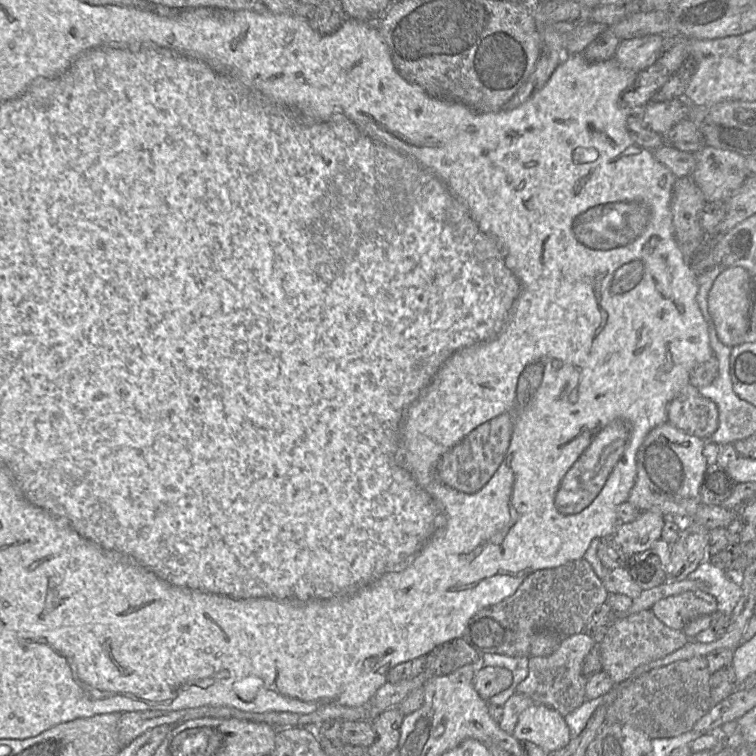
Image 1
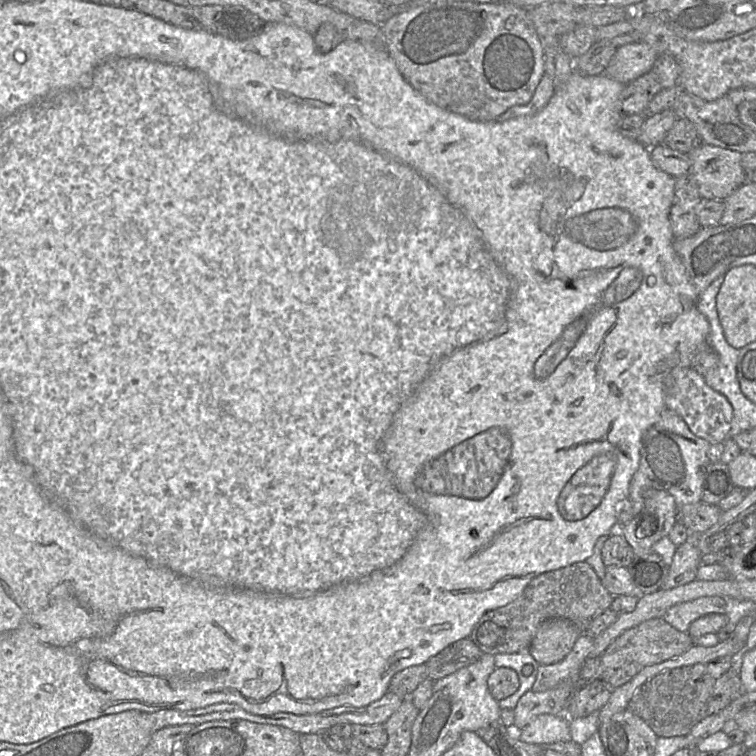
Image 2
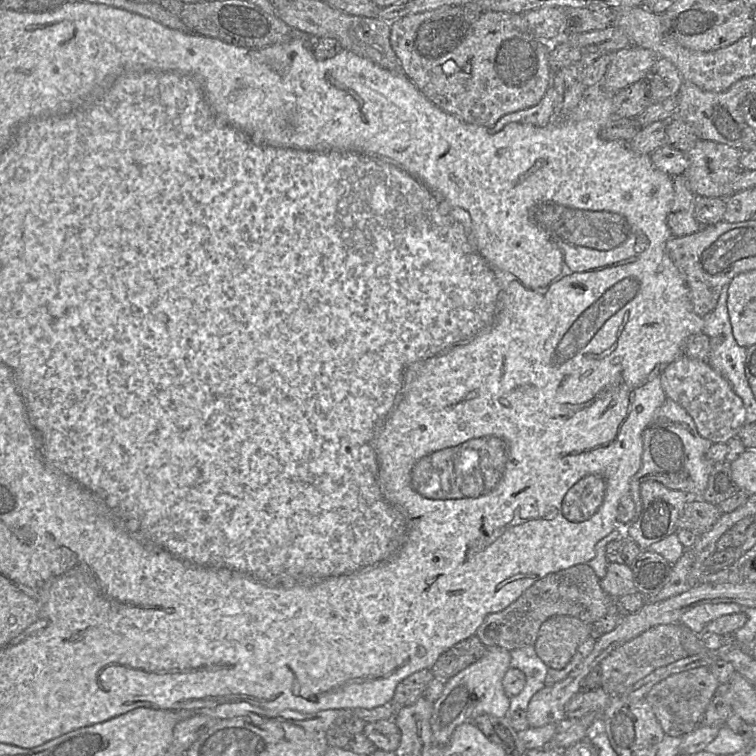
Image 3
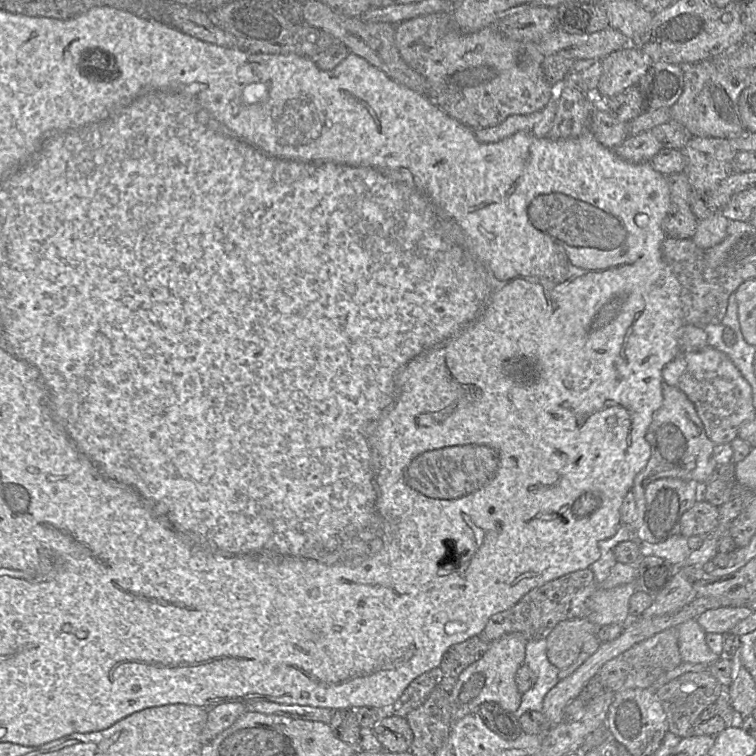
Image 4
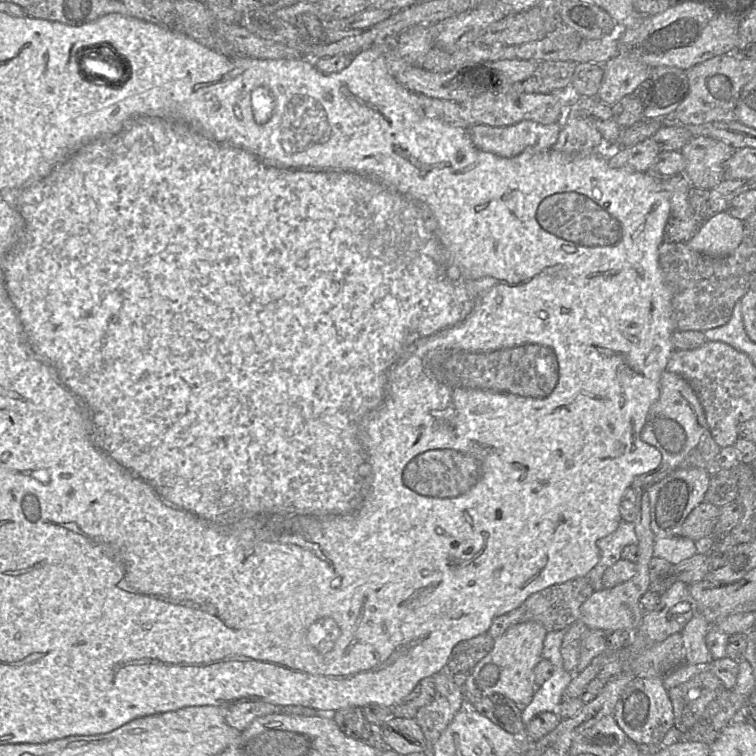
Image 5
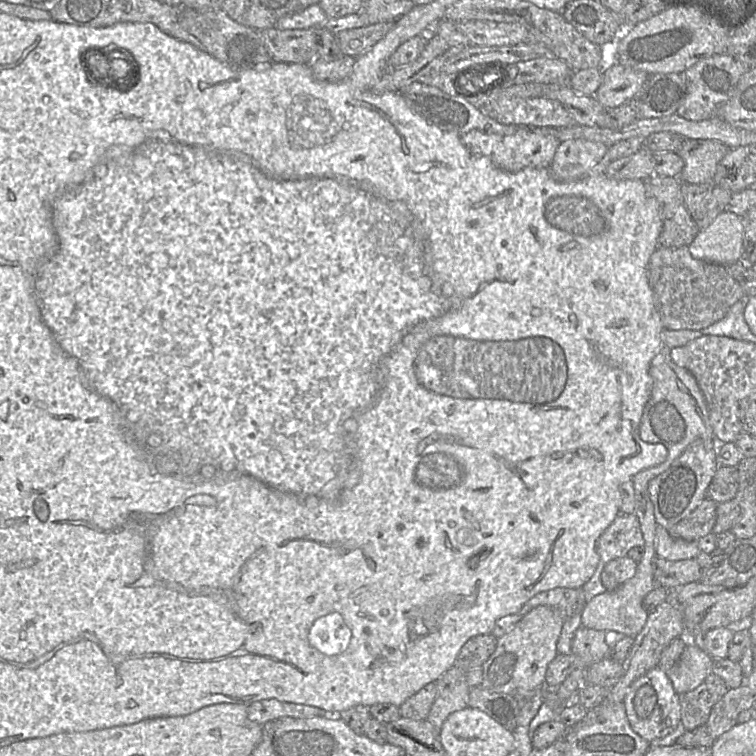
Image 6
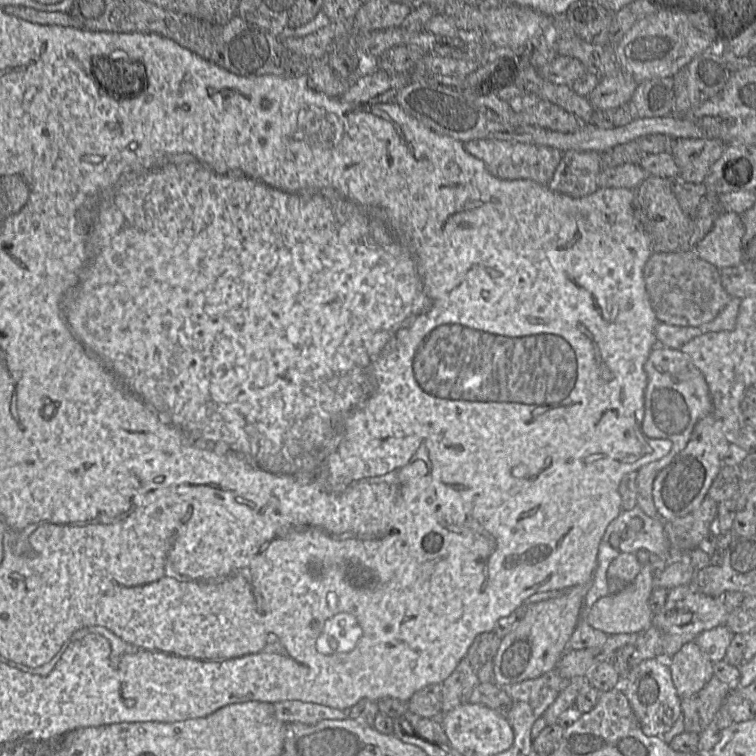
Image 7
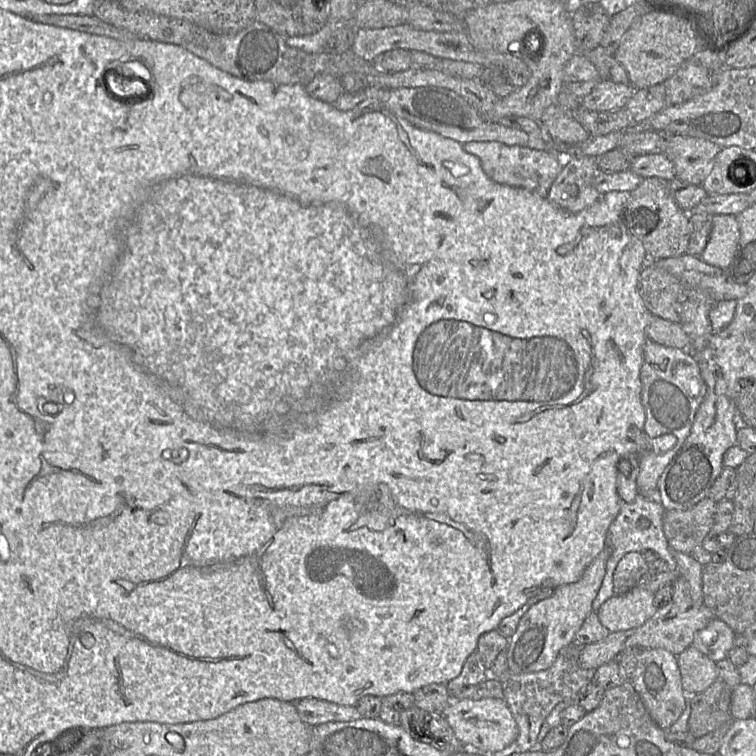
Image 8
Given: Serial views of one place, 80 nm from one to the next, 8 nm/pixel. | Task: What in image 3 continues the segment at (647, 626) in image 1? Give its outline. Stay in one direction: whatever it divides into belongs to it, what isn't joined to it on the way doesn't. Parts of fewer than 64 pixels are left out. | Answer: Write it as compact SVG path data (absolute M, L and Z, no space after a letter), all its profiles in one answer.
M679 623L658 625L614 649L599 664L600 689L611 696L621 695L654 670L686 657L686 652L681 644L681 633L682 626Z

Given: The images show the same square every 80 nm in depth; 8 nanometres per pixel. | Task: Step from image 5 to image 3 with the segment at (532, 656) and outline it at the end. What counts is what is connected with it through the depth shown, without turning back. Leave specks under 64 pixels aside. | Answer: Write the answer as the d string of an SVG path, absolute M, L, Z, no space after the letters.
M500 647L487 648L486 653L475 663L445 681L440 697L433 702L430 720L434 742L442 748L449 743L455 729L465 722L473 722L478 716L506 715L510 698L503 688L503 677L510 668L510 651Z

